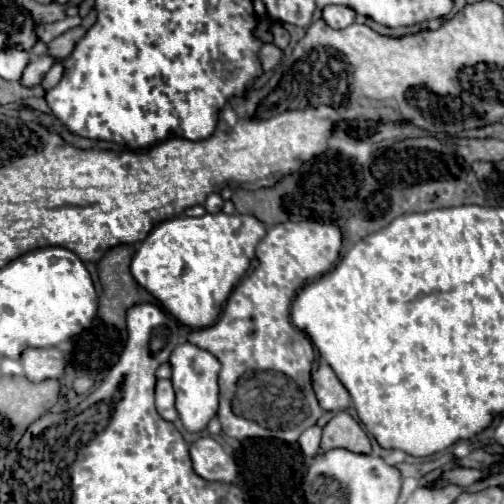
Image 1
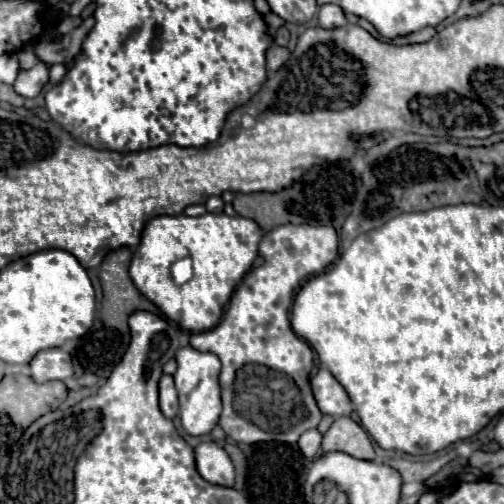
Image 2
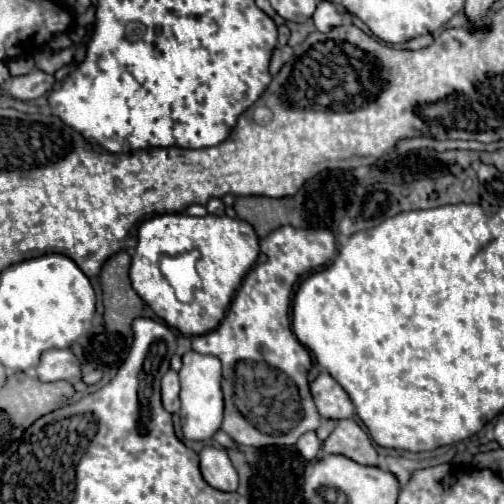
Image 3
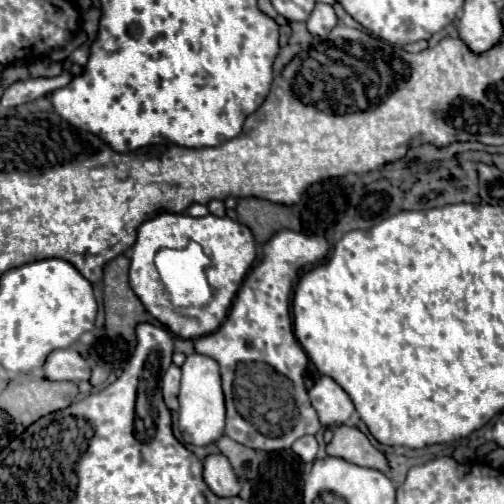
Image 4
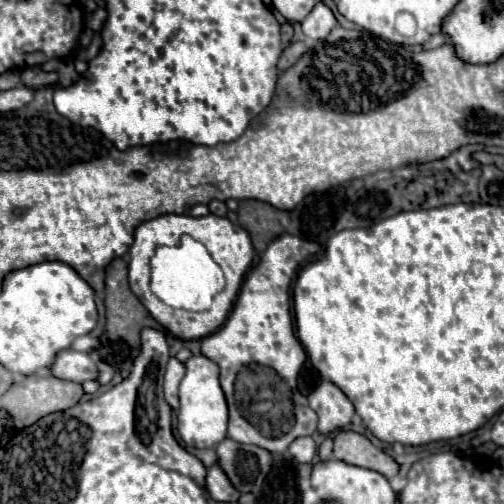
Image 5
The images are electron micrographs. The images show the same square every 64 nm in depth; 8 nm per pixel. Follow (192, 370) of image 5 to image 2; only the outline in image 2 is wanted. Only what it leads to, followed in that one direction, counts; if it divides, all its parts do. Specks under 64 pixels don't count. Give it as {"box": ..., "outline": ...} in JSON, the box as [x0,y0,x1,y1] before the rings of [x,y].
{"box":[174,346,222,436],"outline":[[[192,346],[180,348],[176,352],[176,364],[178,370],[174,374],[174,384],[178,390],[178,402],[180,402],[180,420],[188,434],[202,436],[208,434],[220,416],[222,402],[220,402],[220,386],[218,386],[218,374],[220,374],[220,360],[216,354],[200,352]]]}

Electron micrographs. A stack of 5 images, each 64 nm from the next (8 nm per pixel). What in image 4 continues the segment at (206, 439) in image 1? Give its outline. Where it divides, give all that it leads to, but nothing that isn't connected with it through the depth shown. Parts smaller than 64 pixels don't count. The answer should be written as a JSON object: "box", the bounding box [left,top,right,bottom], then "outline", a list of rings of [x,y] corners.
{"box":[204,454,240,496],"outline":[[[208,454],[204,460],[204,482],[218,496],[236,496],[240,492],[240,480],[232,472],[232,464],[224,454]]]}

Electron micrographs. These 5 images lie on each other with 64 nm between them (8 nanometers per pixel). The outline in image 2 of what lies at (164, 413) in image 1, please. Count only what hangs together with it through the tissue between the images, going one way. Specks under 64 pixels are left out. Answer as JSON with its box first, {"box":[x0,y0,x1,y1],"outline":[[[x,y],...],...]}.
{"box":[158,376,178,418],"outline":[[[162,376],[158,388],[160,388],[160,410],[162,410],[162,414],[166,418],[174,418],[178,414],[178,396],[176,396],[172,376]]]}

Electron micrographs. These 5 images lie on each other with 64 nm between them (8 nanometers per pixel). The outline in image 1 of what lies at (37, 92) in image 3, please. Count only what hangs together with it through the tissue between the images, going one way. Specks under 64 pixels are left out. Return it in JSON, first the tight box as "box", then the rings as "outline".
{"box":[22,54,56,86],"outline":[[[42,54],[42,56],[38,56],[36,60],[30,60],[30,64],[26,66],[26,70],[24,70],[24,74],[22,74],[22,82],[26,84],[26,86],[36,86],[36,84],[40,84],[40,80],[44,78],[44,74],[50,70],[50,66],[56,62],[56,58],[54,56],[50,56],[50,54]]]}

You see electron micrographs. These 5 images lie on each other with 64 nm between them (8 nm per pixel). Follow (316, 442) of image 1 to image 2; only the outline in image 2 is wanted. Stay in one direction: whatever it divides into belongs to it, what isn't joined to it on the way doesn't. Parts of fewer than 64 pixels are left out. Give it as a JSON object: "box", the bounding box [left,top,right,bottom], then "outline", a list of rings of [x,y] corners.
{"box":[297,428,322,458],"outline":[[[312,428],[300,436],[297,446],[304,457],[314,458],[320,450],[320,442],[322,442],[322,434],[316,428]]]}

